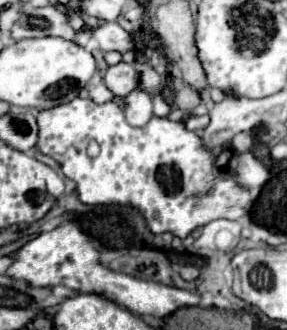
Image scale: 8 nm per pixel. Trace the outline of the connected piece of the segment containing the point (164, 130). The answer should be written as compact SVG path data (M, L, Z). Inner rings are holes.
M82 97L44 109L36 119L40 127L38 151L54 157L62 165L62 173L76 181L82 203L138 207L154 235L172 231L184 239L196 227L214 219L238 219L254 205L250 191L238 187L232 177L220 177L220 169L208 149L204 149L200 137L188 131L182 121L152 117L144 127L132 127L126 123L118 103L108 101L98 105ZM92 139L100 143L98 157L88 157L86 153Z

